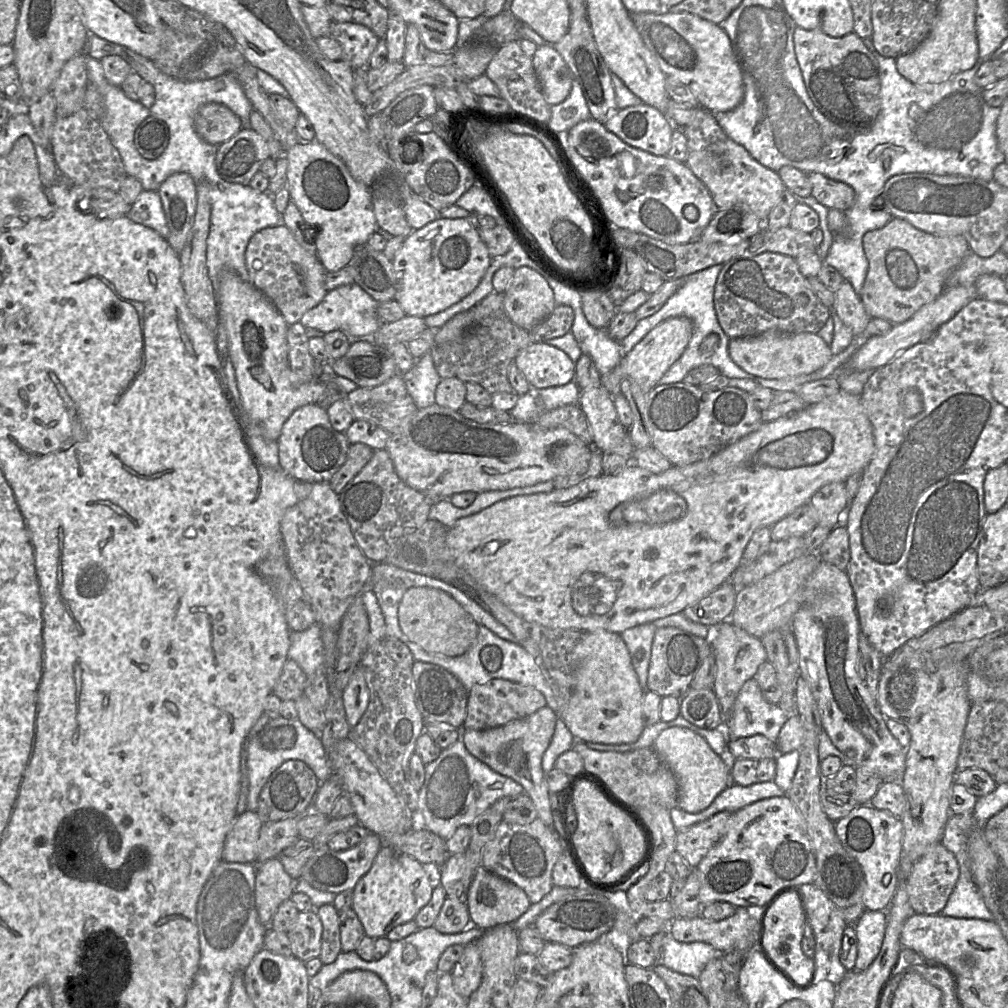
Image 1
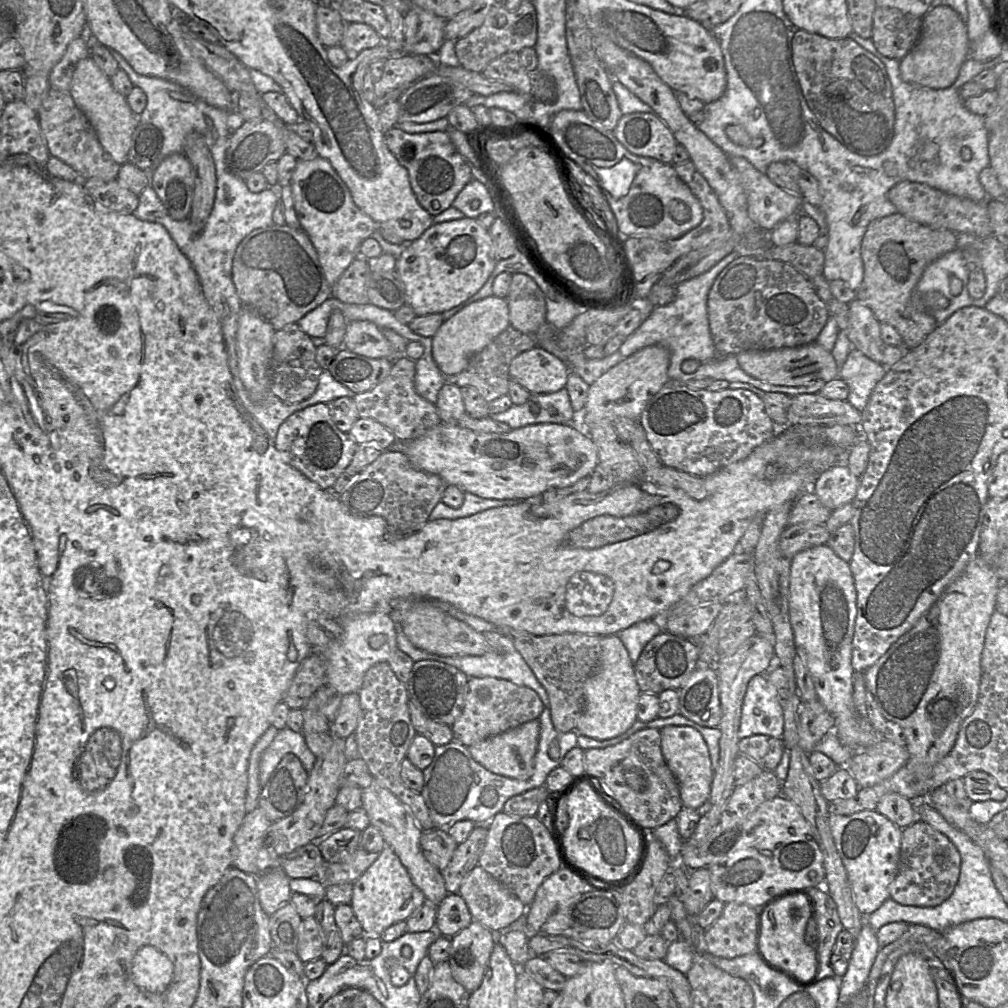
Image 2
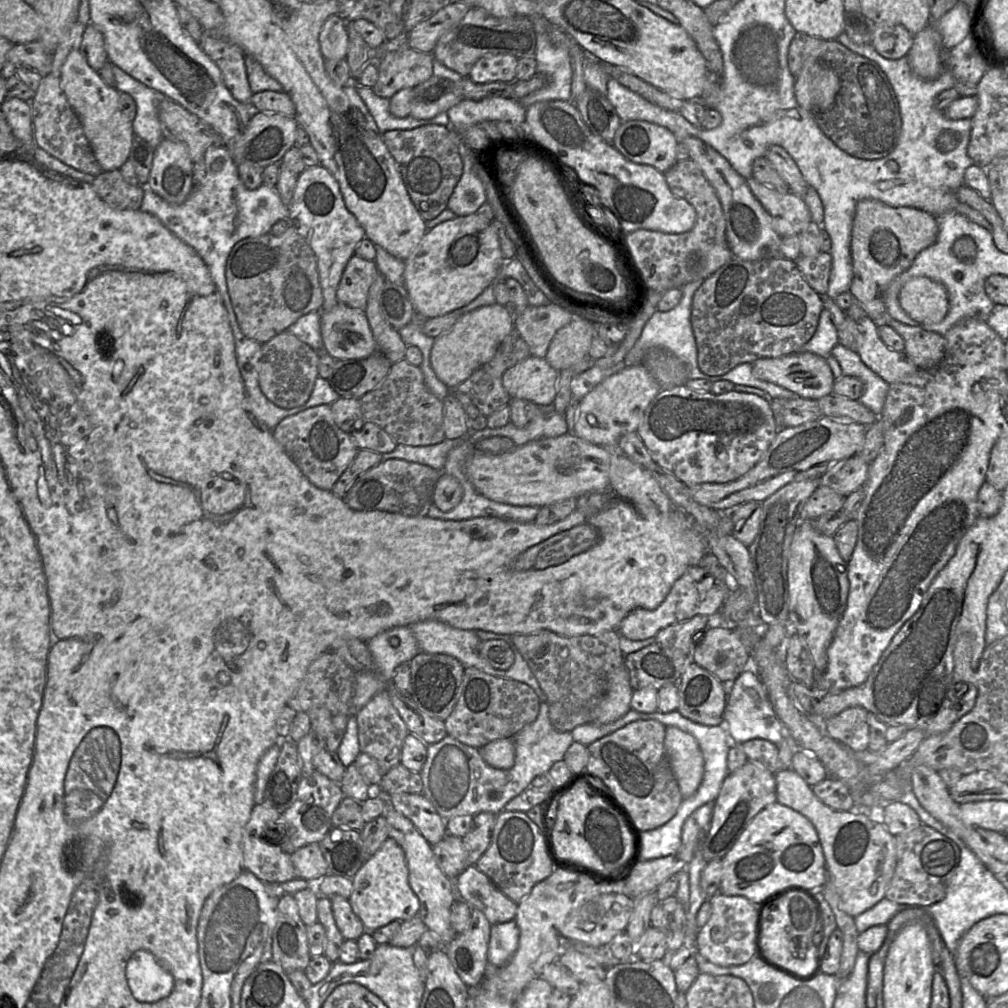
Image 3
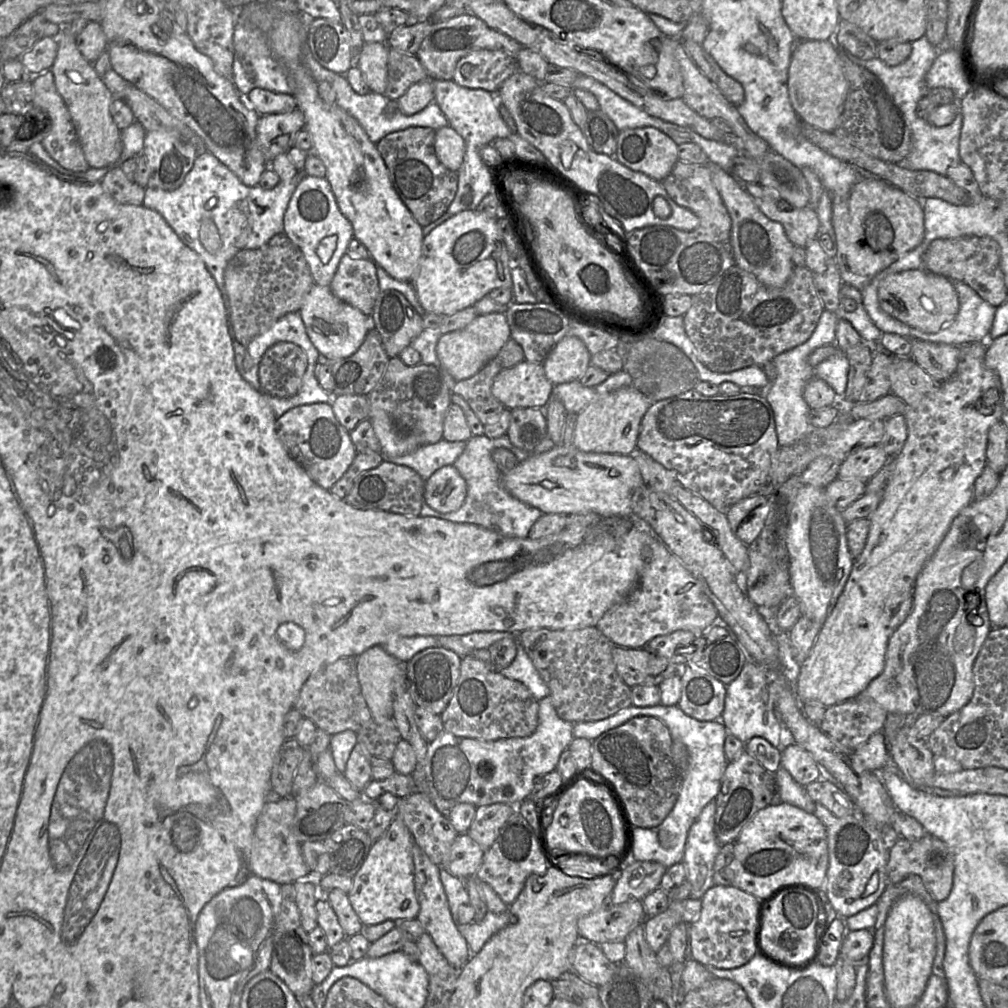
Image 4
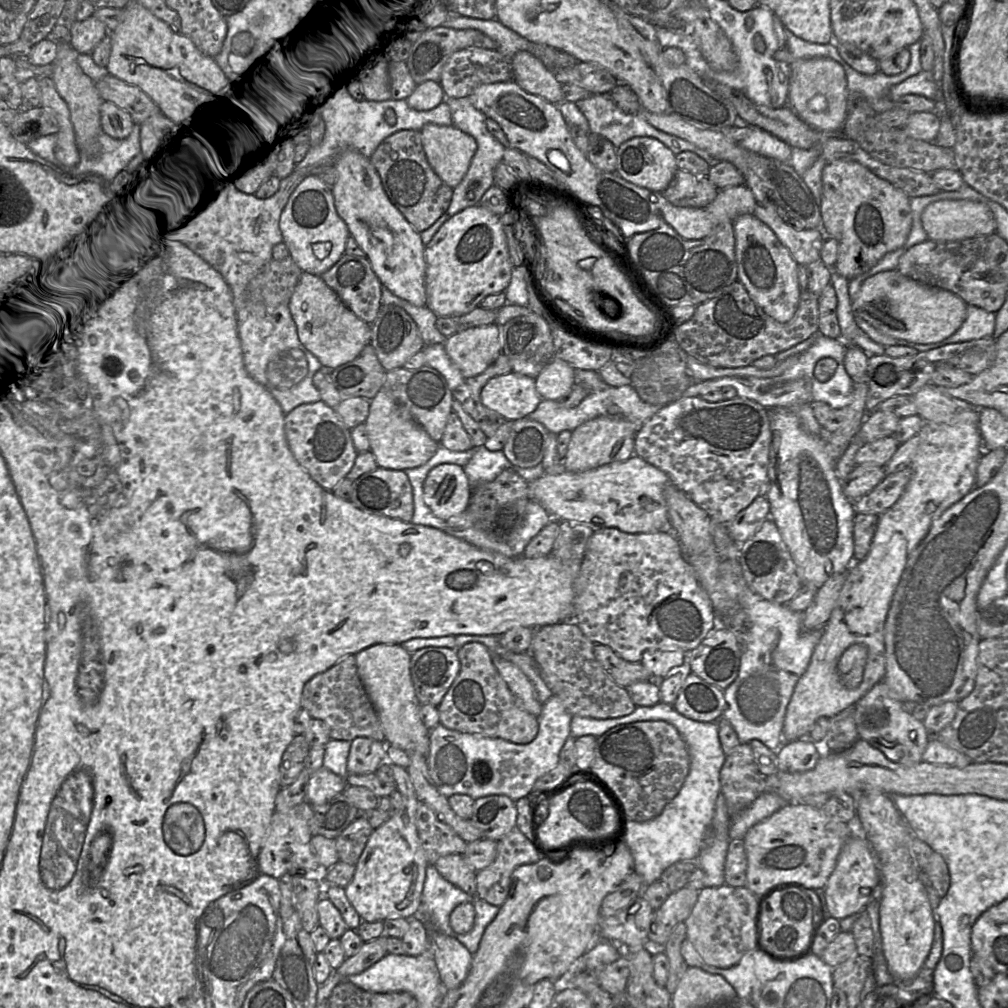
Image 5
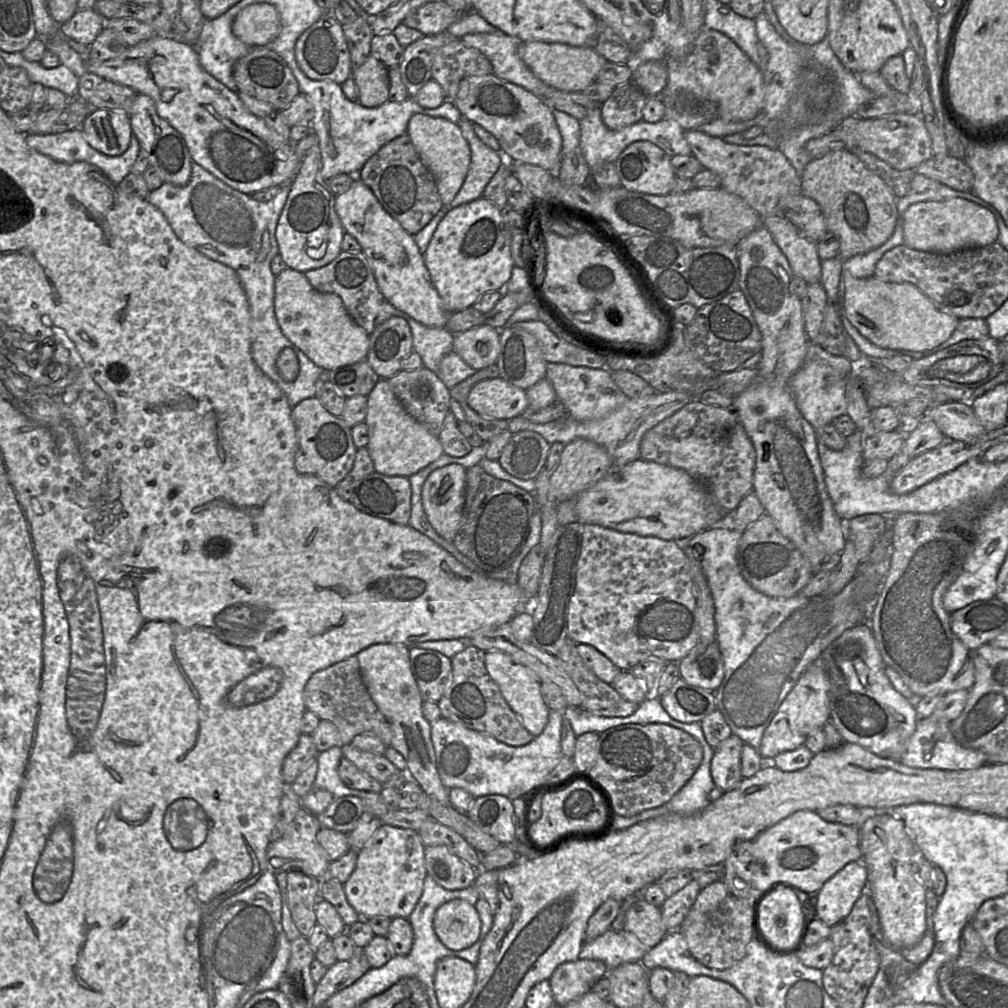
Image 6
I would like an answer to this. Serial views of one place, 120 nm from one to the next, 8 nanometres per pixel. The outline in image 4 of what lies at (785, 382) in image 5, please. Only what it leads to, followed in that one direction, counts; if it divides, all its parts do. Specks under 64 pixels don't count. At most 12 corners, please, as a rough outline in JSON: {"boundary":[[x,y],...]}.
{"boundary":[[839,349],[813,367],[838,398],[845,393],[848,359]]}

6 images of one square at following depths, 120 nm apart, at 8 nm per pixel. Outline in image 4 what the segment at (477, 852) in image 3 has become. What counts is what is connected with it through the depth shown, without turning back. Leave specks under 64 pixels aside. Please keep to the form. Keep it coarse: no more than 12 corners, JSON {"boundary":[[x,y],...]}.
{"boundary":[[517,805],[476,807],[467,834],[486,851]]}

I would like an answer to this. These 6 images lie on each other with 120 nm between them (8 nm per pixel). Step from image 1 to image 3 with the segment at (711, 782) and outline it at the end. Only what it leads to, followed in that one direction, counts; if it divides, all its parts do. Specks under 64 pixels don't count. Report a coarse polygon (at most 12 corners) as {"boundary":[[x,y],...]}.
{"boundary":[[666,727],[665,748],[683,798],[701,784],[697,740]]}

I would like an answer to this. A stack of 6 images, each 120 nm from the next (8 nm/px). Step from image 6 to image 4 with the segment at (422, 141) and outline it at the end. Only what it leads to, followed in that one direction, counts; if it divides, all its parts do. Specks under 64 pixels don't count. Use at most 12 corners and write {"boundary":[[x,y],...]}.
{"boundary":[[450,125],[435,131],[434,148],[447,169],[458,172],[466,145]]}

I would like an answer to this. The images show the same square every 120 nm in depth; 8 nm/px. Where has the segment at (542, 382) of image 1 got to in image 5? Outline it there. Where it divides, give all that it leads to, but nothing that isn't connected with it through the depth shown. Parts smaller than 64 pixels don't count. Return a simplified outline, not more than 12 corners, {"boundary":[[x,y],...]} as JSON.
{"boundary":[[513,371],[482,388],[484,406],[510,421],[542,400],[535,378]]}

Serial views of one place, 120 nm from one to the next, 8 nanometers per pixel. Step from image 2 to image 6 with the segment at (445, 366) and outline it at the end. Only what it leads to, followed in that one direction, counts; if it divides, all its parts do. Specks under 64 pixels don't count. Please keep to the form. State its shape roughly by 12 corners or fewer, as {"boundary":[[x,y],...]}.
{"boundary":[[500,329],[454,334],[453,351],[476,371],[495,364]]}

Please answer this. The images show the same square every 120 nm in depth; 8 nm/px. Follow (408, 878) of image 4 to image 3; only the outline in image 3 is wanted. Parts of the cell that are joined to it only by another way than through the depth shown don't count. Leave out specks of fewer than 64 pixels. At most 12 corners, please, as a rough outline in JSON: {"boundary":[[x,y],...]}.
{"boundary":[[388,837],[352,878],[369,932],[419,914],[403,849]]}

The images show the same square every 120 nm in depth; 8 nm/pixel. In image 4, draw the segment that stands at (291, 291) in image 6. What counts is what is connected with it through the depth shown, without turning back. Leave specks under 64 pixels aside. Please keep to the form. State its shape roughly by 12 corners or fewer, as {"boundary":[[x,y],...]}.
{"boundary":[[314,284],[299,310],[326,358],[351,356],[371,316]]}

